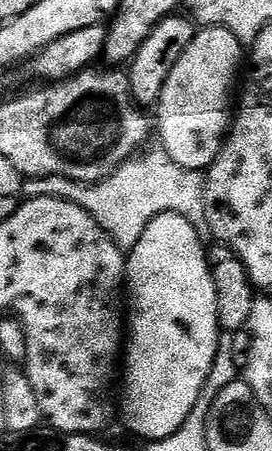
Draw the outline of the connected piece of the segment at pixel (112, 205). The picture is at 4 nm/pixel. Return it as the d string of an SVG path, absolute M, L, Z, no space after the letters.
M154 146L151 152L146 150L132 157L99 184L78 184L74 180L59 176L30 178L23 183L22 195L31 200L60 198L64 202L80 206L80 210L87 212L126 254L134 249L136 242L140 242L140 234L144 234L148 222L165 212L175 212L188 218L198 236L210 236L203 173L176 166L176 162L172 162L172 158L161 146Z

